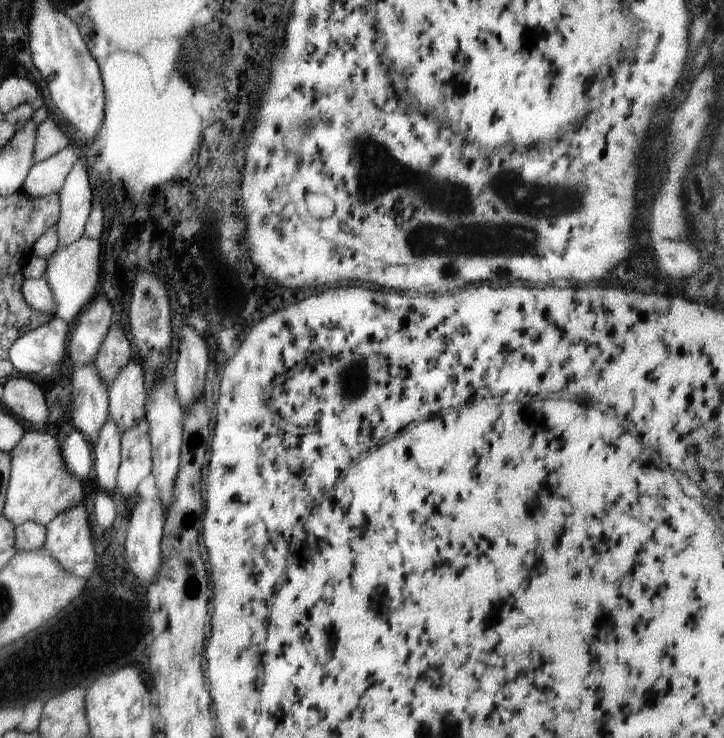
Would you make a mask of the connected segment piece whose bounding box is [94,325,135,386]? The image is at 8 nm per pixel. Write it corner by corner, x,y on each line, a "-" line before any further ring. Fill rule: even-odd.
114,325
106,333
96,353
94,364
108,386
117,372
135,356
130,343
131,339
124,332
122,325

